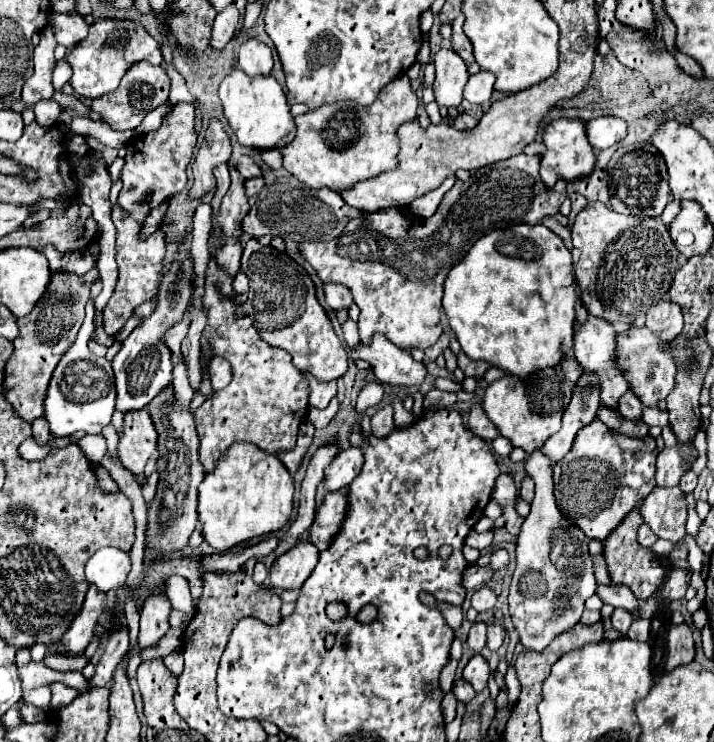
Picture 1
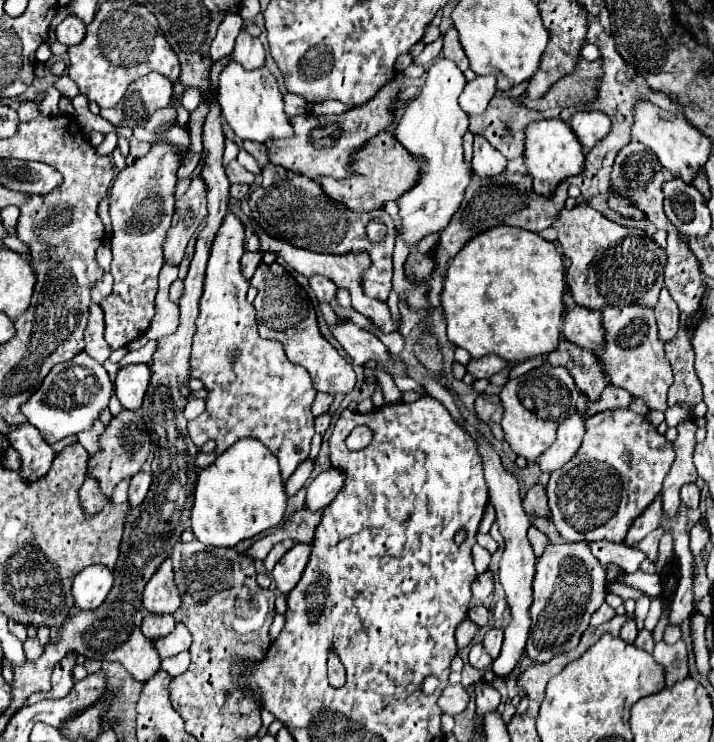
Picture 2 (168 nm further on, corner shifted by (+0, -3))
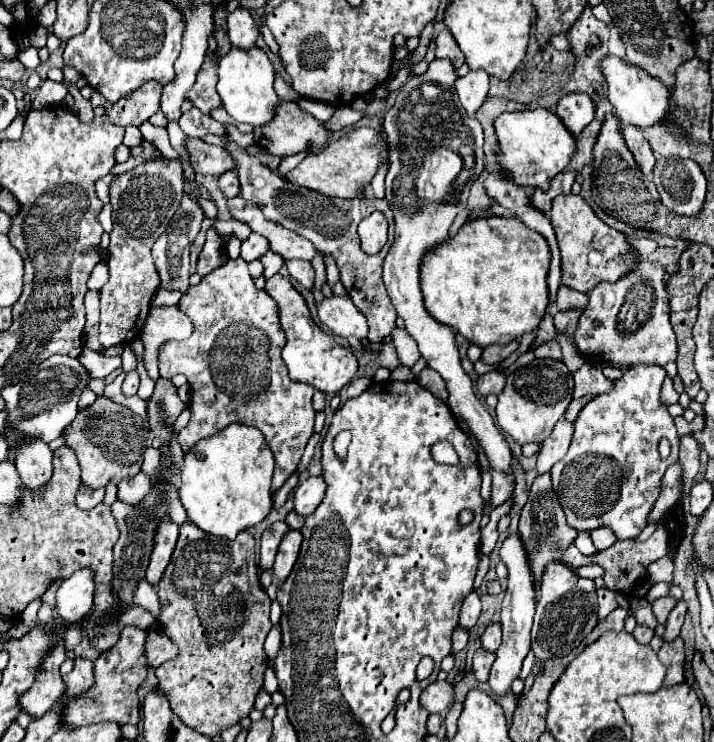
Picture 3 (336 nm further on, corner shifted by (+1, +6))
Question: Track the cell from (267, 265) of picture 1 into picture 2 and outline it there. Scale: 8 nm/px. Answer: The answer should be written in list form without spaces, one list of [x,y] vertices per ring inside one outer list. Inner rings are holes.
[[[259,264],[251,284],[259,290],[255,298],[259,334],[263,338],[275,338],[283,344],[289,362],[303,366],[313,378],[313,388],[327,394],[349,394],[357,382],[353,366],[321,336],[317,326],[317,316],[311,300],[295,278],[281,264]]]

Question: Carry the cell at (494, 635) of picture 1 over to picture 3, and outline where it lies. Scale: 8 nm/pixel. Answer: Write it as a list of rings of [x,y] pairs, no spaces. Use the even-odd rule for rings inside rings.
[[[490,623],[490,625],[486,627],[486,631],[482,633],[480,641],[482,641],[482,647],[484,647],[484,649],[488,649],[488,651],[494,653],[494,651],[500,647],[500,641],[502,641],[500,623]]]

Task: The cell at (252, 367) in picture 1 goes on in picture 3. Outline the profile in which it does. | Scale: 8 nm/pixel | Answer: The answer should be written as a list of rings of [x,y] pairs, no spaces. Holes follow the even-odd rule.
[[[226,259],[224,265],[216,267],[208,277],[204,277],[198,285],[192,285],[180,299],[178,307],[192,319],[194,331],[184,341],[166,341],[160,347],[160,375],[174,377],[172,373],[184,373],[188,377],[188,385],[192,387],[190,401],[190,423],[178,433],[178,443],[182,453],[186,455],[200,439],[212,437],[222,431],[228,423],[244,423],[250,427],[258,427],[276,459],[274,471],[274,491],[284,485],[284,481],[296,471],[304,447],[314,433],[314,417],[316,411],[312,407],[314,387],[308,383],[292,381],[288,377],[288,369],[280,359],[280,349],[284,347],[284,331],[280,329],[276,301],[272,301],[262,289],[254,287],[254,281],[248,273],[248,263],[238,259]]]

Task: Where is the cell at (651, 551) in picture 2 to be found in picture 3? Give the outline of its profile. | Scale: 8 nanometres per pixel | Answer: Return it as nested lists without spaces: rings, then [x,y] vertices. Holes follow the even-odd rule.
[[[660,523],[654,533],[646,539],[646,541],[636,541],[636,539],[626,539],[626,541],[616,541],[612,545],[612,551],[598,551],[594,557],[586,557],[582,555],[576,545],[570,545],[564,553],[562,553],[562,561],[572,565],[572,567],[582,567],[582,565],[590,565],[590,563],[598,563],[600,567],[604,567],[604,581],[608,589],[616,589],[616,591],[624,591],[628,593],[630,589],[634,589],[636,585],[642,583],[642,579],[646,579],[646,565],[664,557],[668,553],[668,535],[664,523]]]

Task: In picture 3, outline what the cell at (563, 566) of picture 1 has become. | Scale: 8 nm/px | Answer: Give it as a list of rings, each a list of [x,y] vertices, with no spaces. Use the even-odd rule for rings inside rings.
[[[548,563],[540,581],[536,615],[532,627],[532,653],[536,661],[546,661],[550,657],[568,655],[596,625],[596,585],[592,579],[582,579],[572,567],[562,563]]]

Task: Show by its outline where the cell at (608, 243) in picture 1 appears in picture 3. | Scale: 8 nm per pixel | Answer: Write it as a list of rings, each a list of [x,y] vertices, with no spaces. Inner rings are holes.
[[[558,195],[548,213],[562,253],[562,283],[570,289],[588,293],[600,281],[618,281],[636,269],[640,255],[634,251],[628,237],[596,217],[588,201],[580,195]]]

